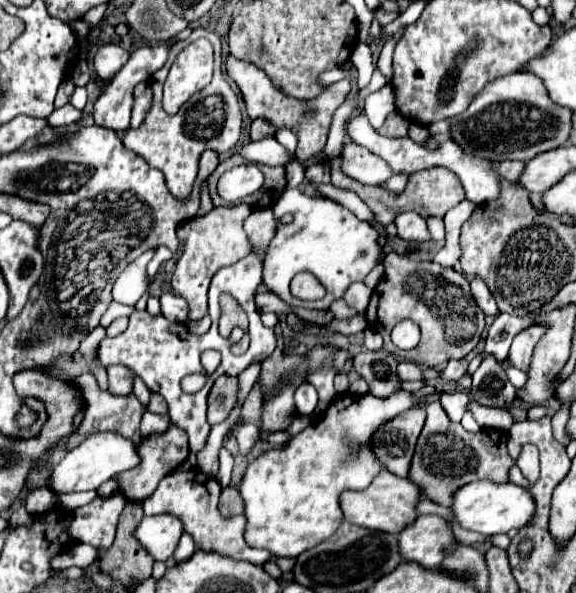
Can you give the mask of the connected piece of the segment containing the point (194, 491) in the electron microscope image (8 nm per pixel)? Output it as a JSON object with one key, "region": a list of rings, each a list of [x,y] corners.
{"region":[[[198,468],[192,470],[176,470],[174,474],[168,474],[158,490],[142,502],[144,514],[146,516],[156,516],[156,514],[172,514],[176,516],[184,532],[194,538],[196,548],[204,552],[216,552],[220,556],[232,558],[232,560],[242,560],[242,562],[252,562],[252,564],[264,564],[270,560],[270,554],[266,550],[252,550],[246,546],[242,538],[242,526],[244,526],[244,516],[232,516],[224,518],[218,510],[218,494],[220,494],[220,484],[216,482],[214,476],[202,474]]]}

